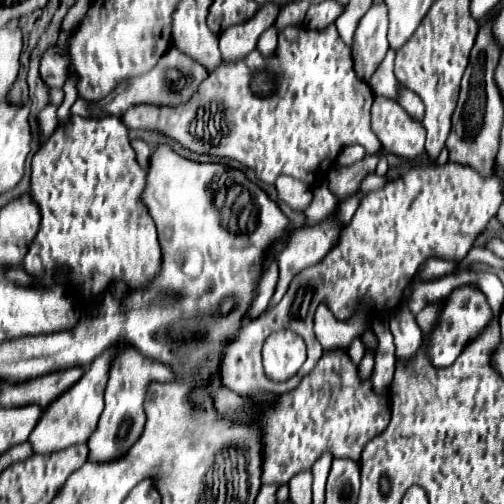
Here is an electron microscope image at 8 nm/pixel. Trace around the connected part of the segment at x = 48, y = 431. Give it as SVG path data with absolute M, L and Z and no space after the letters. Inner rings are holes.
M110 348L100 358L96 358L92 362L92 366L86 368L84 382L80 382L80 386L72 386L72 390L68 390L68 394L62 394L56 402L52 402L52 406L48 406L42 412L36 428L30 434L30 444L36 454L60 452L70 446L88 442L88 438L96 430L98 418L104 410L104 388L106 388L106 380L108 380L110 360L114 358L116 352L118 352L118 348Z

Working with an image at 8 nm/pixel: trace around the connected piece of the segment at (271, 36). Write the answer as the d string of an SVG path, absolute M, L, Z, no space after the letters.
M276 26L268 28L268 30L260 36L260 40L258 40L258 50L260 50L264 56L268 56L268 54L272 54L272 50L276 50Z

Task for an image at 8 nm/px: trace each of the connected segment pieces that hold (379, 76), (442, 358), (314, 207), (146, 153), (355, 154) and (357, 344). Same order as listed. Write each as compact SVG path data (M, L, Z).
M388 50L384 62L370 80L370 88L374 90L374 94L388 96L390 100L398 100L398 86L400 86L400 82L394 76L394 54L396 54L394 50Z
M464 286L464 288L456 288L444 302L444 308L440 312L438 324L436 328L430 332L428 336L428 348L426 348L426 356L430 358L434 368L448 368L454 364L454 360L462 354L462 350L474 342L492 322L494 314L486 302L486 296L472 288L472 286Z
M320 184L314 188L314 200L312 204L306 208L306 224L314 226L316 222L328 218L336 208L338 208L338 198L330 192L330 188L326 184Z
M132 140L132 148L136 150L136 160L138 160L138 164L146 170L146 168L148 168L148 160L150 160L152 150L150 150L148 144L142 142L142 140Z
M348 146L348 148L342 150L342 154L340 154L340 158L338 158L338 164L350 166L350 164L362 160L364 156L366 156L366 150L364 150L362 146Z
M356 338L356 340L352 342L352 346L350 346L350 350L348 350L348 356L352 358L352 362L354 362L356 366L360 364L360 360L364 358L364 344L362 344L360 338Z

